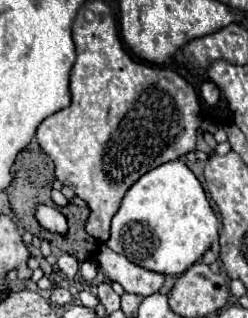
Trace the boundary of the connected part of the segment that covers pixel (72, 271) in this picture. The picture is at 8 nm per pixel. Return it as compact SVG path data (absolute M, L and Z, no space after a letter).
M64 253L64 255L58 259L58 267L60 267L60 271L62 271L68 279L74 279L74 275L76 275L76 271L78 271L78 261L76 261L72 255Z

